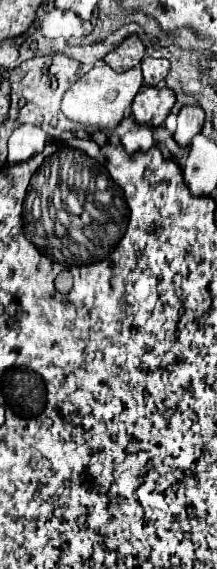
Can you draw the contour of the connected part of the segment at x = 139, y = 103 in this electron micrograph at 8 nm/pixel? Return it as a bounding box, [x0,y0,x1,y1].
[132,86,176,128]

